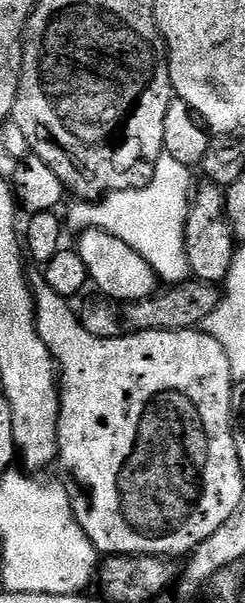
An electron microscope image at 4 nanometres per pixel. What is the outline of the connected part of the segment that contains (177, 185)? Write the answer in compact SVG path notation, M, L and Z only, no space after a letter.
M163 153L147 186L130 191L113 191L102 199L74 202L69 219L67 215L68 226L70 223L77 233L88 231L91 227L111 233L142 255L153 266L153 272L162 284L182 283L191 275L185 251L185 226L191 210L191 196L195 191L193 174L190 167Z

